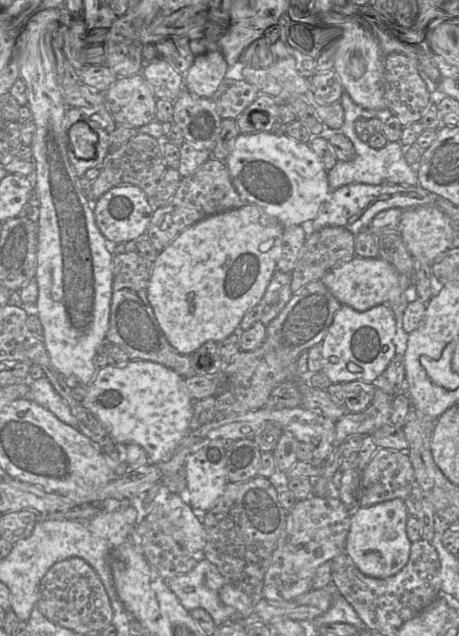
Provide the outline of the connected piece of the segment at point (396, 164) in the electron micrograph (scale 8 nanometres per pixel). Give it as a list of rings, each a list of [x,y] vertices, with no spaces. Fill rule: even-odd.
[[[344,91],[340,99],[344,109],[344,123],[340,132],[346,135],[353,143],[355,156],[349,161],[338,161],[333,168],[327,171],[328,180],[331,190],[337,189],[351,183],[364,184],[404,184],[410,186],[419,185],[417,167],[409,165],[405,159],[405,146],[400,141],[388,143],[380,149],[371,147],[358,136],[355,130],[355,122],[359,118],[373,118],[377,116],[378,111],[368,110],[357,105],[350,95]]]

